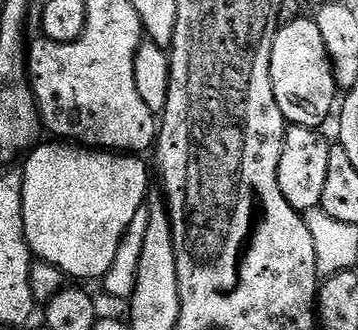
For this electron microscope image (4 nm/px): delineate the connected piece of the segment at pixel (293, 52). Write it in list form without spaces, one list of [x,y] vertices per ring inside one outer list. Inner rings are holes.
[[[314,19],[288,20],[279,27],[272,42],[272,94],[276,94],[276,106],[280,106],[280,114],[284,114],[287,125],[299,124],[318,130],[329,118],[330,111],[336,108],[336,89],[328,50],[320,35],[320,26],[316,26]]]

